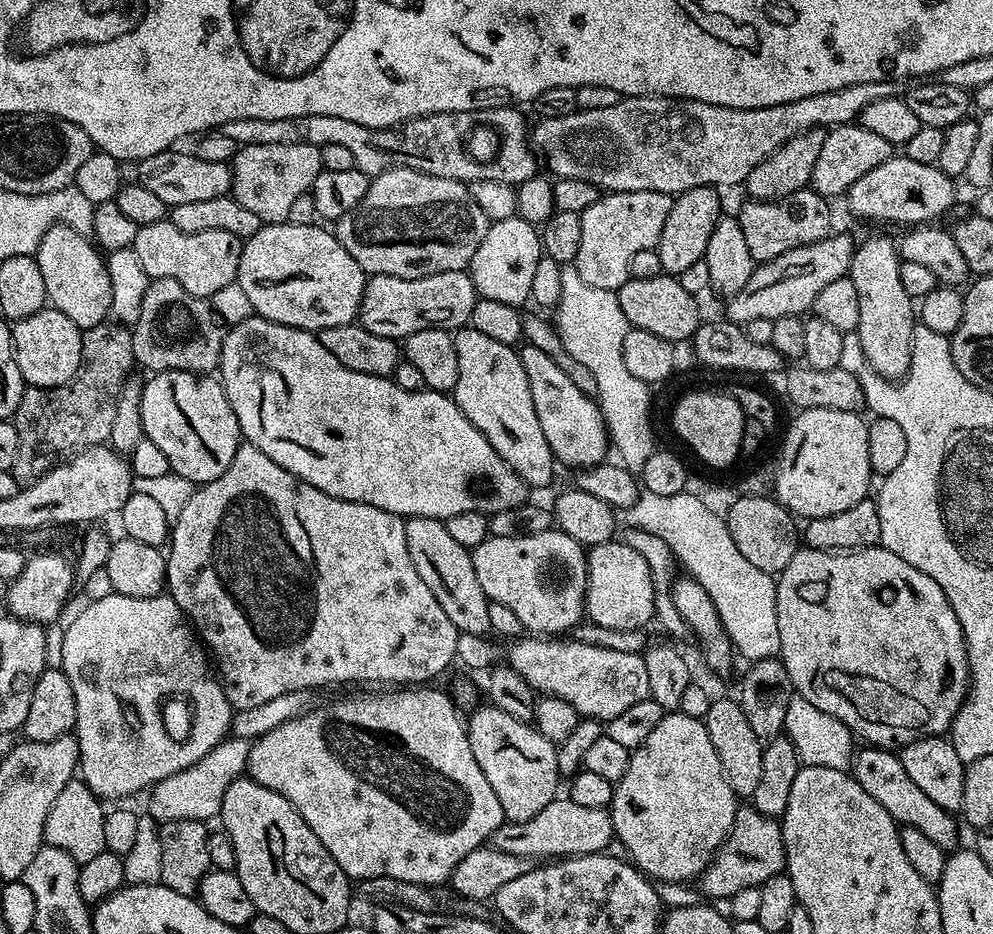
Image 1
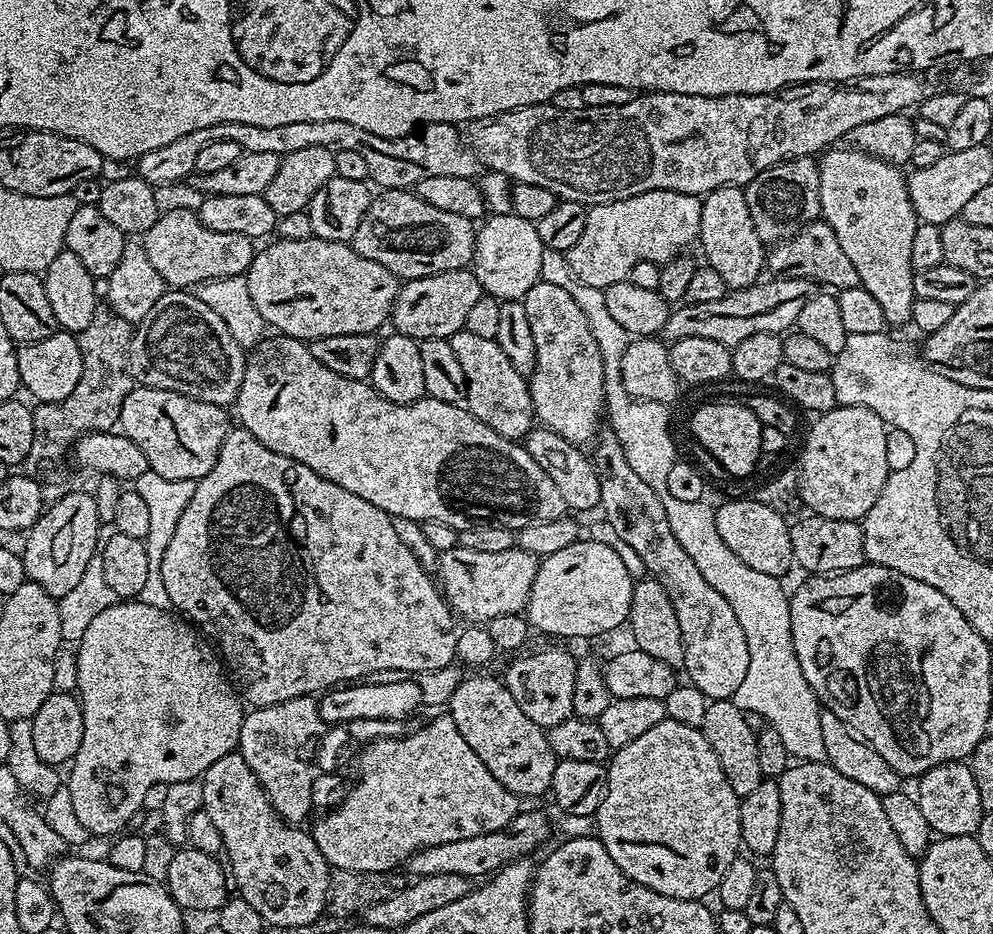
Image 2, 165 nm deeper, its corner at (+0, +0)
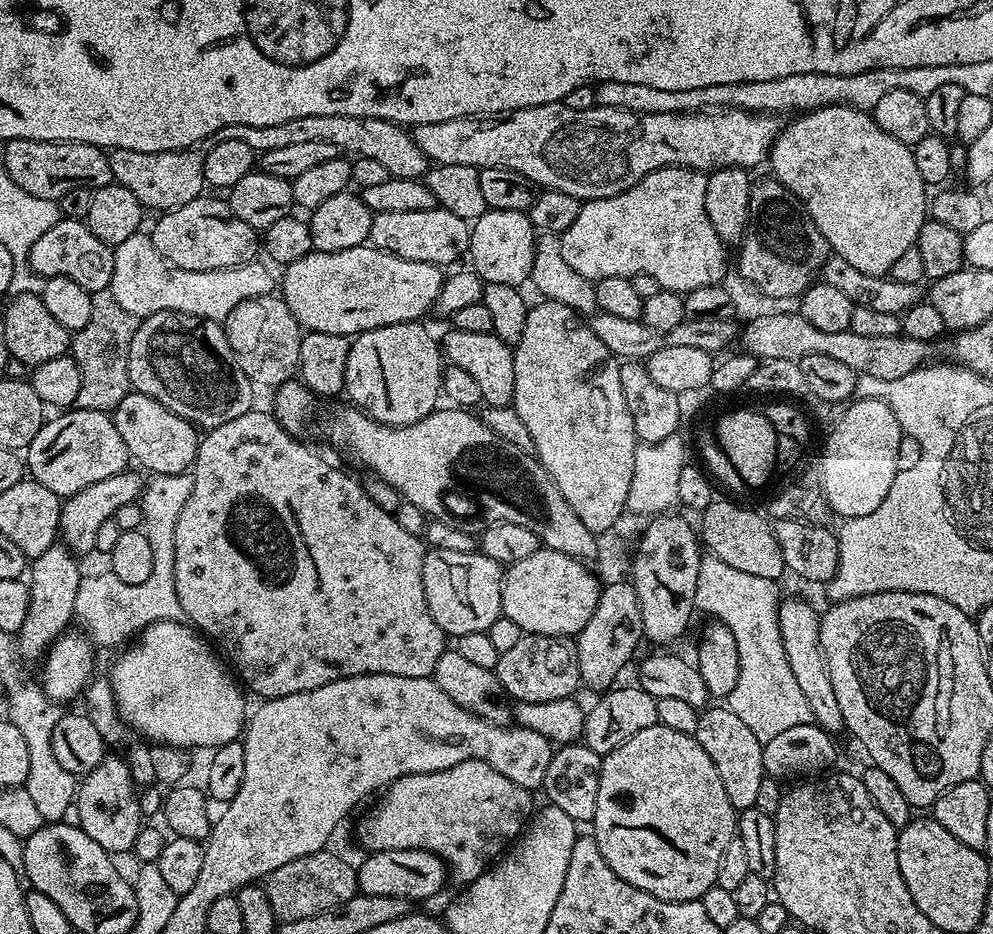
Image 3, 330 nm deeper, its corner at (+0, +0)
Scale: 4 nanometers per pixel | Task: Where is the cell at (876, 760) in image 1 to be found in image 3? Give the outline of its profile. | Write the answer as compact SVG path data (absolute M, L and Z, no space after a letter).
M781 599L778 610L778 628L782 646L786 650L786 662L794 670L794 682L802 690L806 703L810 705L813 721L831 734L845 731L842 709L838 707L838 697L834 694L834 682L830 682L830 670L826 666L824 651L820 645L820 617L804 600Z

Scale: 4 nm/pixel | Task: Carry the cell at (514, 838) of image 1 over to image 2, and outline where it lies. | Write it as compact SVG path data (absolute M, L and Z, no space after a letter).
M521 811L502 830L490 834L478 834L474 838L458 838L458 842L442 842L438 846L423 848L409 858L406 872L409 877L430 874L462 874L469 878L488 878L513 860L527 857L536 852L548 840L552 828L540 812Z

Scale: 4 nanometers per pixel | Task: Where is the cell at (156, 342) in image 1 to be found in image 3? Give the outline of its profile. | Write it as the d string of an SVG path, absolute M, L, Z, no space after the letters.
M159 312L145 316L137 323L134 342L130 342L128 377L135 391L154 398L166 406L166 410L178 414L178 418L186 418L200 430L222 426L222 422L231 422L254 408L254 385L239 369L223 327L217 321L192 316L189 312Z

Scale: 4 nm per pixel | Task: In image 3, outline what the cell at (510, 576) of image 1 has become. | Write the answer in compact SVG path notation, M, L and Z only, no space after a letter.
M428 548L422 562L422 586L426 590L426 606L449 637L487 632L502 615L502 586L505 569L483 552L459 552Z

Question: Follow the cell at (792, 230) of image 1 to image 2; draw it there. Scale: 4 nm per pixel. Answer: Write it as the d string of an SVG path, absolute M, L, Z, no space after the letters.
M822 218L813 220L805 228L795 232L789 240L771 245L766 252L766 268L773 277L781 280L800 276L828 290L860 287L858 270L854 270L854 265L850 263L850 258L846 258L834 230L830 230L830 226Z

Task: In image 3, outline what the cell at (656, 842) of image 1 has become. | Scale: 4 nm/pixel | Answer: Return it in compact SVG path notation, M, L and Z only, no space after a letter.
M660 723L650 726L650 730L642 730L634 734L630 742L622 742L618 750L614 750L609 756L600 761L600 777L598 778L598 810L590 822L594 829L594 835L598 842L598 850L602 850L602 858L610 862L610 870L618 874L630 886L638 886L638 890L646 890L646 894L654 894L659 900L699 900L706 894L706 890L716 887L718 878L718 862L722 862L722 853L738 832L738 810L726 798L726 789L722 787L722 778L718 778L718 770L714 770L714 762L710 762L706 750L696 740L695 736L678 734L678 730L670 730L670 726L662 726Z

